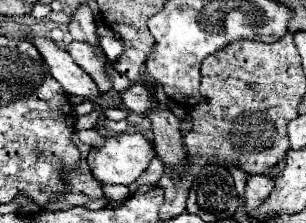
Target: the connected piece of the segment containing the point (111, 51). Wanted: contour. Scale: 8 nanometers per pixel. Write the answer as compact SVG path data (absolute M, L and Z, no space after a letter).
M96 22L96 34L100 38L100 46L102 46L106 58L110 62L117 61L122 55L124 48L120 37L112 32L108 26L104 26L104 24L100 26L100 22Z

